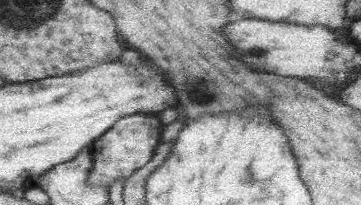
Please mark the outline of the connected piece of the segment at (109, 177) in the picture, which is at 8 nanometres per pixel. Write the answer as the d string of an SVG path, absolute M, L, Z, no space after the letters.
M131 114L121 117L107 133L91 144L93 165L89 182L93 186L111 186L122 178L125 182L134 172L152 161L156 148L161 143L164 124L158 114Z

